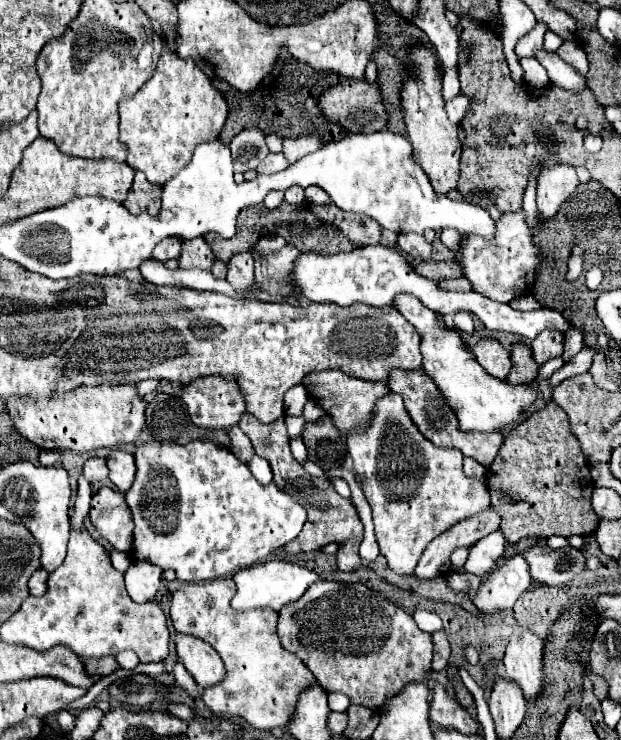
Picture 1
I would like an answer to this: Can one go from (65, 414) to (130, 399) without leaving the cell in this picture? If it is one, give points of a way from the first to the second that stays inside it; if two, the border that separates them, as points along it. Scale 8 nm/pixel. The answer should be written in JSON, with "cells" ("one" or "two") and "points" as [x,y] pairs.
{"cells":"one","points":[[99,414]]}

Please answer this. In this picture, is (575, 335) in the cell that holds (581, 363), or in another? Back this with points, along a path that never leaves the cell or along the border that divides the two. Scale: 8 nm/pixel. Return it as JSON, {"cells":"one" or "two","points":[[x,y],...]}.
{"cells":"two","points":[[565,362],[569,362],[578,352],[580,352],[582,348],[584,348],[585,345]]}

